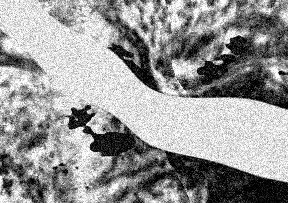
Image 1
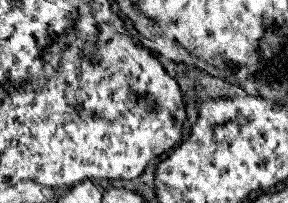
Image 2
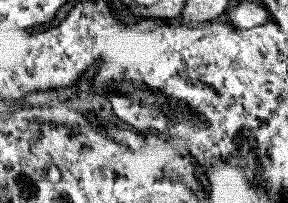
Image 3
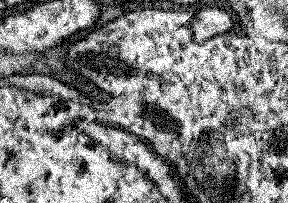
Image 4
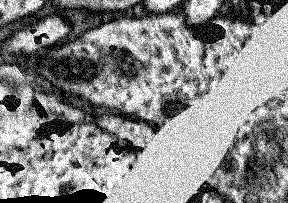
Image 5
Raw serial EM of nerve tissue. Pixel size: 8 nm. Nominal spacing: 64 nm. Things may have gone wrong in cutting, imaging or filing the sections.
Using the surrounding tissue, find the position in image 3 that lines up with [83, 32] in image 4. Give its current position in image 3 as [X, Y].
[92, 59]

